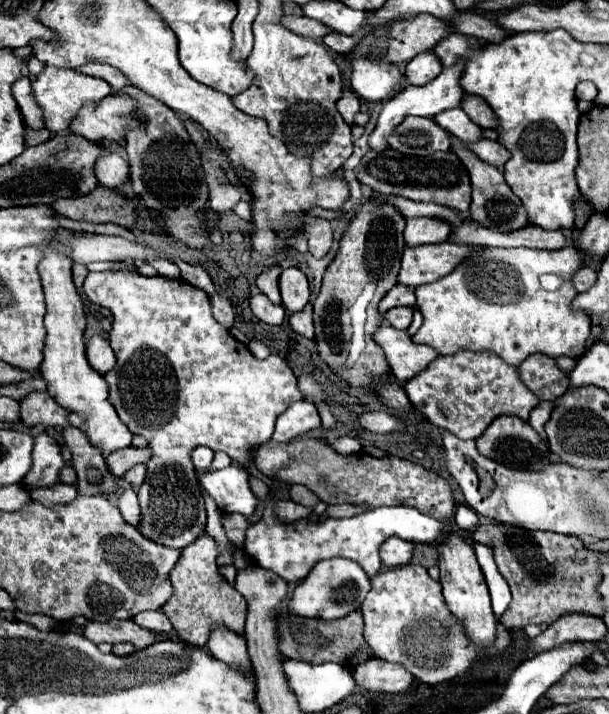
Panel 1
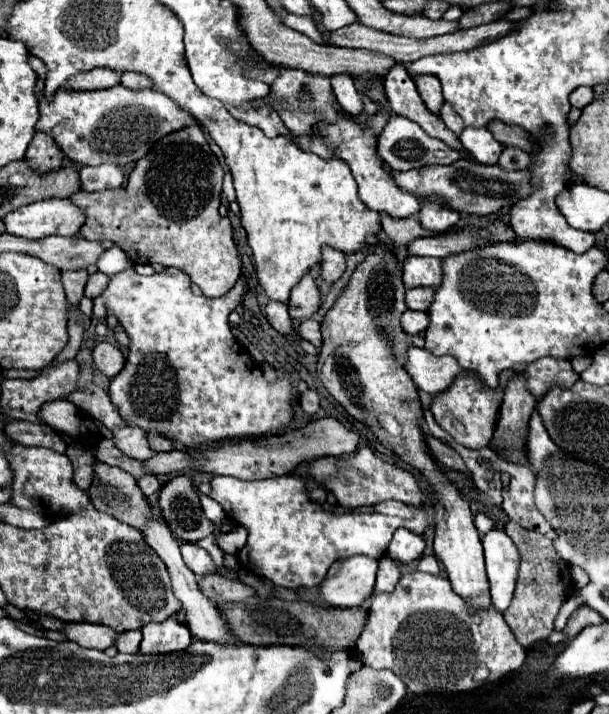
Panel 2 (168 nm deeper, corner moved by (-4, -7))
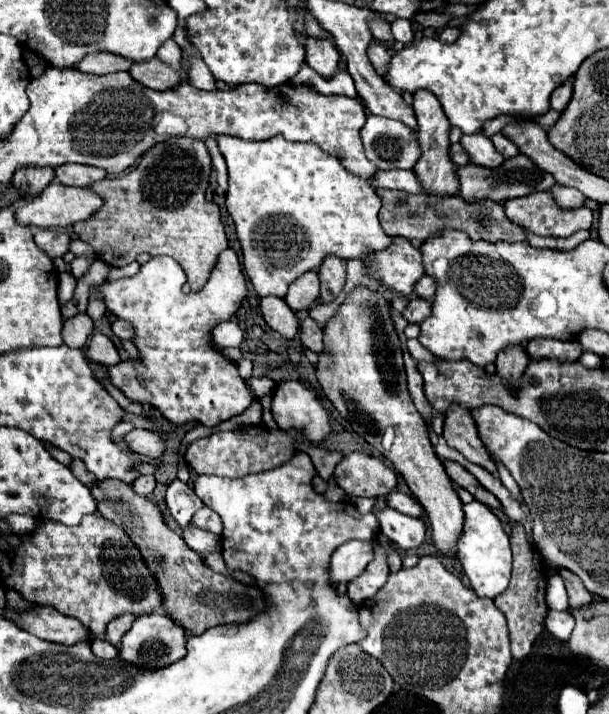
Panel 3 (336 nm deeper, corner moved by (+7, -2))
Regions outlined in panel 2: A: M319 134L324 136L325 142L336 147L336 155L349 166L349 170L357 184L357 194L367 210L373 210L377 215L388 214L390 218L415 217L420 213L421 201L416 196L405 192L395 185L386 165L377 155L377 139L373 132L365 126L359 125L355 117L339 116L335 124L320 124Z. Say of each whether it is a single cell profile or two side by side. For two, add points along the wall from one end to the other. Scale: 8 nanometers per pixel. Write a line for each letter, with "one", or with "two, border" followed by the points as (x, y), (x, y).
A: one

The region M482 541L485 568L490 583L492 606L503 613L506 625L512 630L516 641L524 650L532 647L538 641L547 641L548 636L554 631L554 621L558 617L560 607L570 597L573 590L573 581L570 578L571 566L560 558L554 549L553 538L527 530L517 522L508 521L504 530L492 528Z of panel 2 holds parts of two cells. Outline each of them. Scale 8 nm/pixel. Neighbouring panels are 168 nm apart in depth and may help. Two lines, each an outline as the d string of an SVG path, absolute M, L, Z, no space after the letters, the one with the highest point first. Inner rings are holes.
M508 521L504 533L512 539L512 543L518 549L520 562L517 569L514 599L503 613L503 617L516 641L524 650L527 650L538 641L547 641L548 636L554 631L554 621L558 617L560 607L570 597L573 590L573 581L570 578L572 565L556 553L553 538L550 536L527 530L513 521Z
M492 528L481 541L492 606L505 613L514 599L520 555L503 529Z

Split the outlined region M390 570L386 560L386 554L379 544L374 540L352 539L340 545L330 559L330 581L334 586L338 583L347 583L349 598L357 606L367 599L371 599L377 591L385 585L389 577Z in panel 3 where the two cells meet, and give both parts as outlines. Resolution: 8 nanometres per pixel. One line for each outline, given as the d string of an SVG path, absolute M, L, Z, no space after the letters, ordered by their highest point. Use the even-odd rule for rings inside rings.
M352 539L340 545L330 559L330 581L338 583L353 582L361 575L375 558L374 540Z
M376 543L374 549L376 553L373 561L367 564L367 568L361 575L348 583L346 594L357 606L374 597L377 591L385 585L390 574L384 550Z

